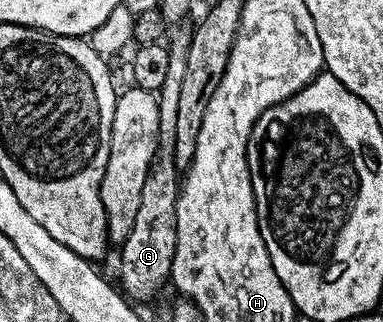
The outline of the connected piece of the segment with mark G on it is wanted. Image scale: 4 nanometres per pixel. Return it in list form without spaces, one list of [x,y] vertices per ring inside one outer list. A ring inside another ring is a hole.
[[[188,21],[177,22],[168,31],[166,43],[169,51],[167,77],[164,87],[157,90],[158,110],[160,111],[160,127],[158,128],[158,150],[154,162],[150,165],[148,179],[144,179],[144,191],[140,191],[140,207],[136,211],[136,223],[132,223],[132,231],[128,231],[128,239],[121,242],[122,249],[122,285],[120,289],[131,302],[150,301],[162,289],[162,284],[170,281],[172,259],[176,255],[176,203],[180,192],[180,170],[174,162],[176,151],[176,115],[178,113],[181,80],[184,79],[185,60],[188,57],[188,46],[192,43],[194,25]]]

